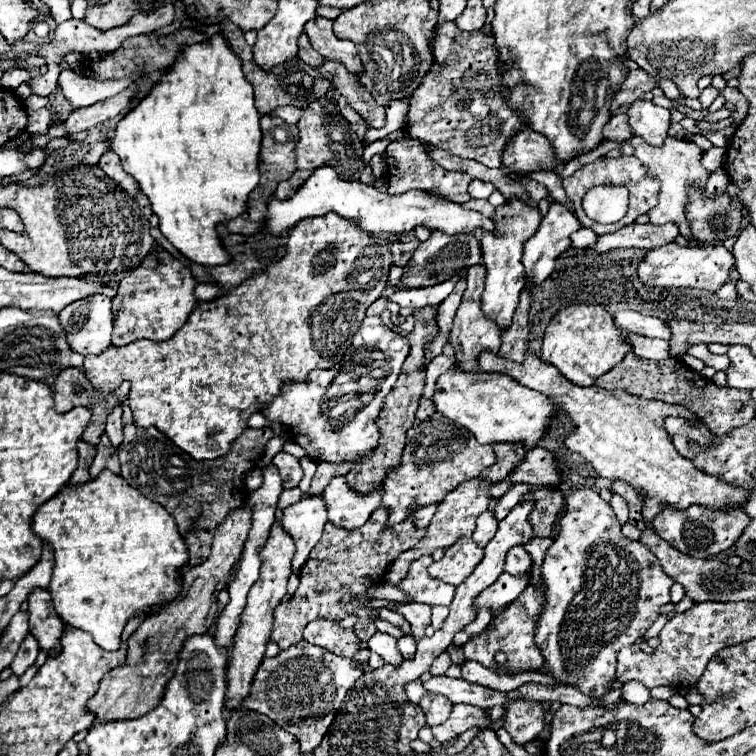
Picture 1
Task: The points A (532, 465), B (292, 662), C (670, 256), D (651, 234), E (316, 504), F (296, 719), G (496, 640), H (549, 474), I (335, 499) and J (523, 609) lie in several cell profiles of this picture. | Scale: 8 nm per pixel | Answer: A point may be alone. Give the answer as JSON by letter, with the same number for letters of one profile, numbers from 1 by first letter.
{"A":1,"B":2,"C":3,"D":4,"E":5,"F":2,"G":6,"H":1,"I":7,"J":6}

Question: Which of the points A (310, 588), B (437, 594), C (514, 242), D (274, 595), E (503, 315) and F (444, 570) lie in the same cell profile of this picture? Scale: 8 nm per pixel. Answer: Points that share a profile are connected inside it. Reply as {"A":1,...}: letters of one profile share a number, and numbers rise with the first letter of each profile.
{"A":1,"B":2,"C":3,"D":4,"E":3,"F":5}

